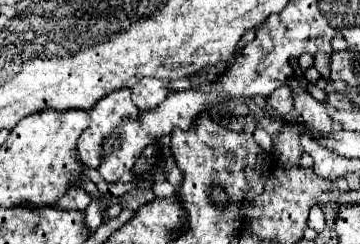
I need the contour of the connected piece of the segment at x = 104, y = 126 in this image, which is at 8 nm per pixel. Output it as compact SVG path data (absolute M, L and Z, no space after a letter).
M117 89L109 95L105 95L91 111L91 123L77 139L77 151L81 155L81 163L93 169L99 169L103 161L103 147L105 139L113 135L113 131L121 125L125 119L139 121L141 115L139 109L131 101L131 89Z

